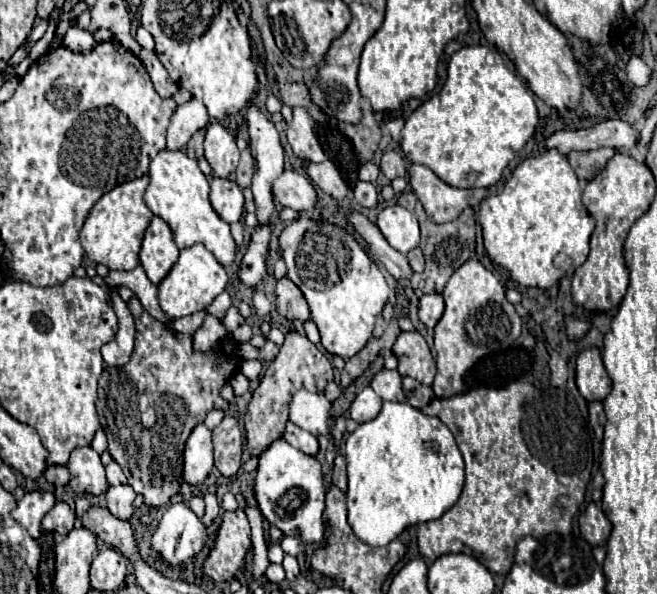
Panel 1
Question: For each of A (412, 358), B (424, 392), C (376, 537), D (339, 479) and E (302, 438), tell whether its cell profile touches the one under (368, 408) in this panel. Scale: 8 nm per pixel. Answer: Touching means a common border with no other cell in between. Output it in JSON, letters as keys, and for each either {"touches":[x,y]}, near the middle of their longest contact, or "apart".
{"A":"apart","B":"apart","C":{"touches":[375,417]},"D":"apart","E":"apart"}

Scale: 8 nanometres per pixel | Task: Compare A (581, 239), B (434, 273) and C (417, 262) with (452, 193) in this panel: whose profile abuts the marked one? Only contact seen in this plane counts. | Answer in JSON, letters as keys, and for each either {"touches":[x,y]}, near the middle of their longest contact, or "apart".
{"A":{"touches":[482,200]},"B":{"touches":[426,212]},"C":"apart"}

